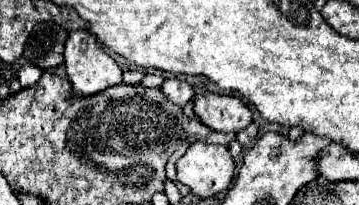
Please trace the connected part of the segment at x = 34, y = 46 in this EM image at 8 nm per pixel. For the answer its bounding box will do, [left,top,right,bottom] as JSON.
[24,24,68,68]

